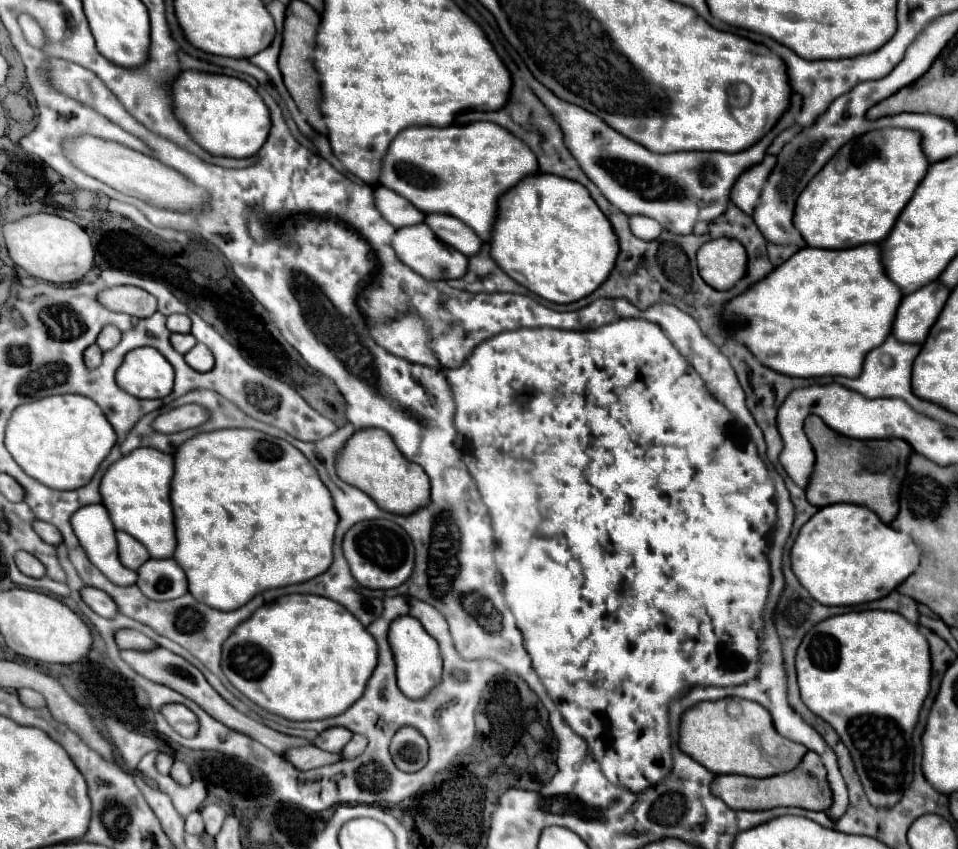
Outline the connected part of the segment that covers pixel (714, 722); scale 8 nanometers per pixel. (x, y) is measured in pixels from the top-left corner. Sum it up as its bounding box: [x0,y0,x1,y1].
[679,699,807,777]

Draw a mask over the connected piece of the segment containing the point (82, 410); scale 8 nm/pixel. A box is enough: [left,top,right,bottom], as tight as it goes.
[5,395,117,489]

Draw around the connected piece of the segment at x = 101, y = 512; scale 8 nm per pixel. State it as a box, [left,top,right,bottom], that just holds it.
[71,503,137,585]

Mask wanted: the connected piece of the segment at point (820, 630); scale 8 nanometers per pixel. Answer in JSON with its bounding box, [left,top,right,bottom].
[797,611,931,807]

